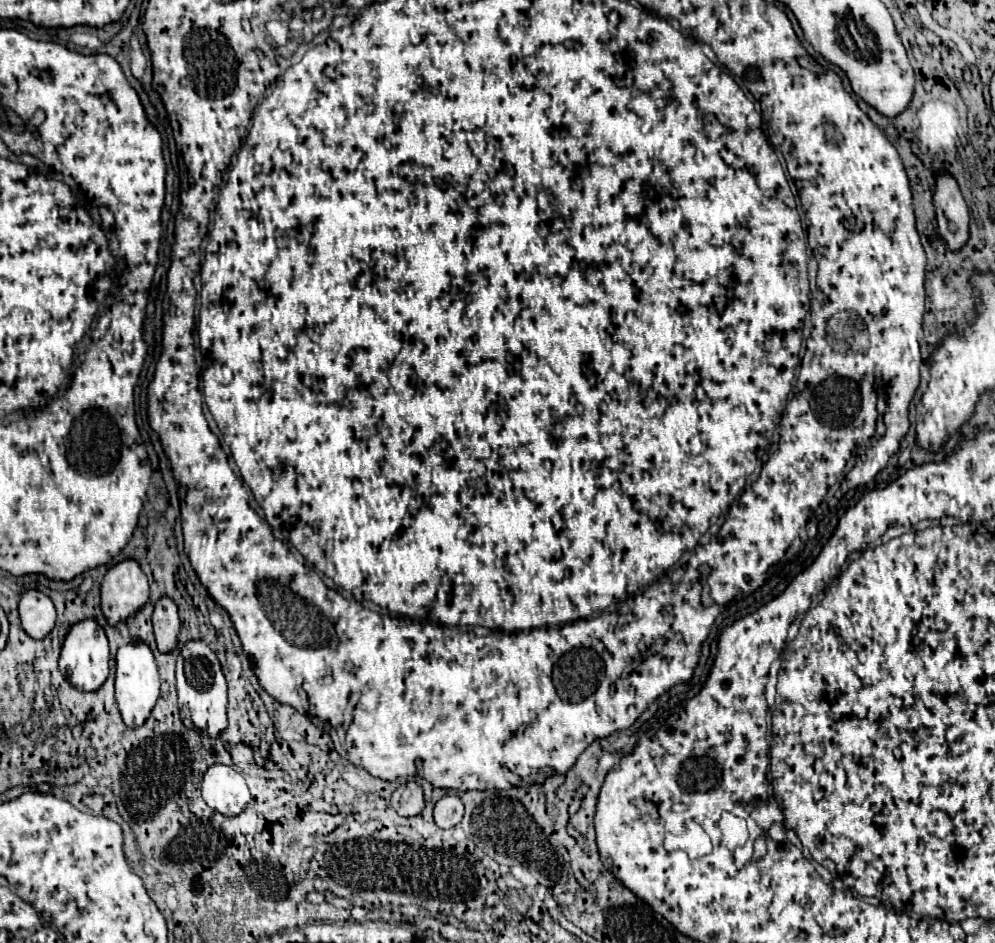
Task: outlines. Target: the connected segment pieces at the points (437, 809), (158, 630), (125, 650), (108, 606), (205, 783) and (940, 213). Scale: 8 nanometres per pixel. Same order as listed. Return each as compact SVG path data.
M444 796L434 806L434 822L442 830L456 826L462 820L462 816L464 816L464 804L458 796Z
M160 598L154 608L154 636L160 652L172 652L178 644L178 632L180 632L180 618L178 608L170 598Z
M126 644L116 654L116 702L128 728L142 726L160 696L160 676L152 650L146 644Z
M136 560L112 566L102 582L102 614L110 626L118 626L136 616L148 602L148 580Z
M214 764L202 778L202 798L224 816L238 816L250 802L250 790L244 776L232 766Z
M940 174L936 178L936 192L934 192L934 206L936 206L936 220L940 228L940 236L944 238L948 250L958 252L968 242L968 224L970 212L960 194L956 180L948 174Z

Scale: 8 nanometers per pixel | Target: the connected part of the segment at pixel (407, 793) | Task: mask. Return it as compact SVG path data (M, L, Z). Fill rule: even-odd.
M406 782L392 794L392 806L404 818L420 814L424 808L422 788L416 782Z

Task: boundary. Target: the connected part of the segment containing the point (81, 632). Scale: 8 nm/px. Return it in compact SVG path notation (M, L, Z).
M84 620L80 624L74 624L70 634L66 636L66 642L60 652L60 672L64 678L82 692L96 692L108 678L110 672L110 652L108 652L108 638L104 630L96 624L96 620Z

